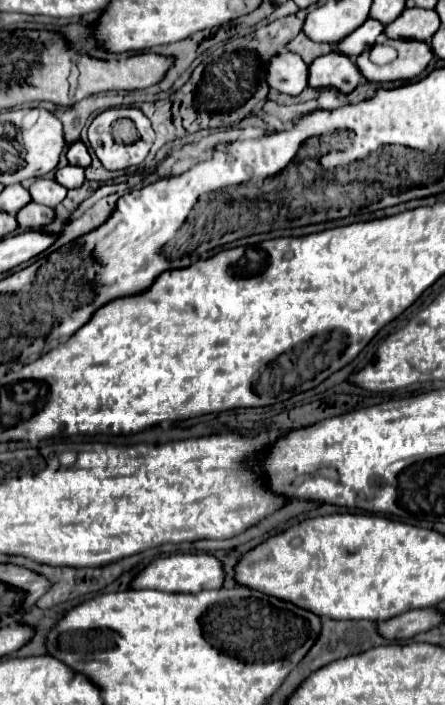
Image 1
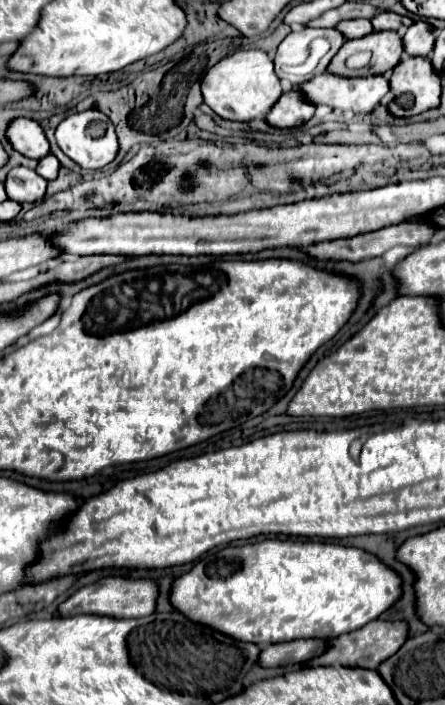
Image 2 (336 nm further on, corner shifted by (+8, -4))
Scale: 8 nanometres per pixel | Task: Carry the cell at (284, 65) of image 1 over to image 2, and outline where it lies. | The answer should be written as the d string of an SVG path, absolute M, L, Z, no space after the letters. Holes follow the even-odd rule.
M259 49L237 51L219 63L215 63L201 79L201 93L205 103L223 119L229 121L251 121L255 117L265 117L281 97L283 89L279 77L273 71L273 59Z

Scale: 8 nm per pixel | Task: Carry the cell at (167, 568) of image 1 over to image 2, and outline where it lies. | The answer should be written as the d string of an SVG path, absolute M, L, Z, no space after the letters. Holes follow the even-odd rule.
M103 577L97 583L81 587L75 591L65 603L59 605L59 617L75 617L75 615L105 615L119 619L135 619L147 617L155 611L157 585L151 579L129 579L129 577Z

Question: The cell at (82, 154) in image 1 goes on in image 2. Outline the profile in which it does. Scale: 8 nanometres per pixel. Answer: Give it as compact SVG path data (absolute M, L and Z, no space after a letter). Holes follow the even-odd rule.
M25 117L13 119L7 125L5 137L11 143L11 147L25 157L41 159L43 155L49 153L49 141L47 141L41 125L33 119L25 119Z

